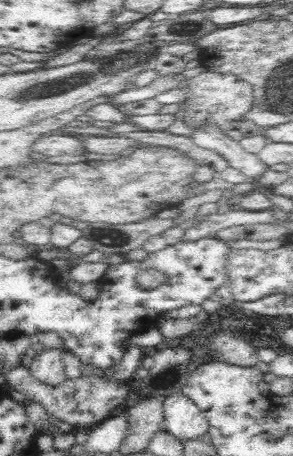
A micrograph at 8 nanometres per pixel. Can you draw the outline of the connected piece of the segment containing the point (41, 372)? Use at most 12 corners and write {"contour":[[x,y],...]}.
{"contour":[[43,349],[30,371],[43,384],[66,378],[62,351]]}

